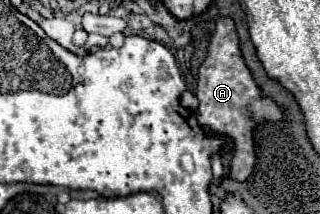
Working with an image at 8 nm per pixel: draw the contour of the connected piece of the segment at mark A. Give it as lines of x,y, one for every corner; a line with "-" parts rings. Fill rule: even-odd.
217,18
215,22
215,32
207,48
207,58
203,60
199,68
197,98
199,98
199,108
195,114
197,114
199,124
207,124
215,134
229,136
233,142
235,152
231,158
231,176
239,182
249,180
255,168
253,130
257,128
259,122
265,122
265,120
285,122
285,112
275,100
265,96
259,90
257,82
253,80
241,56
239,38
237,38
235,24
231,18

